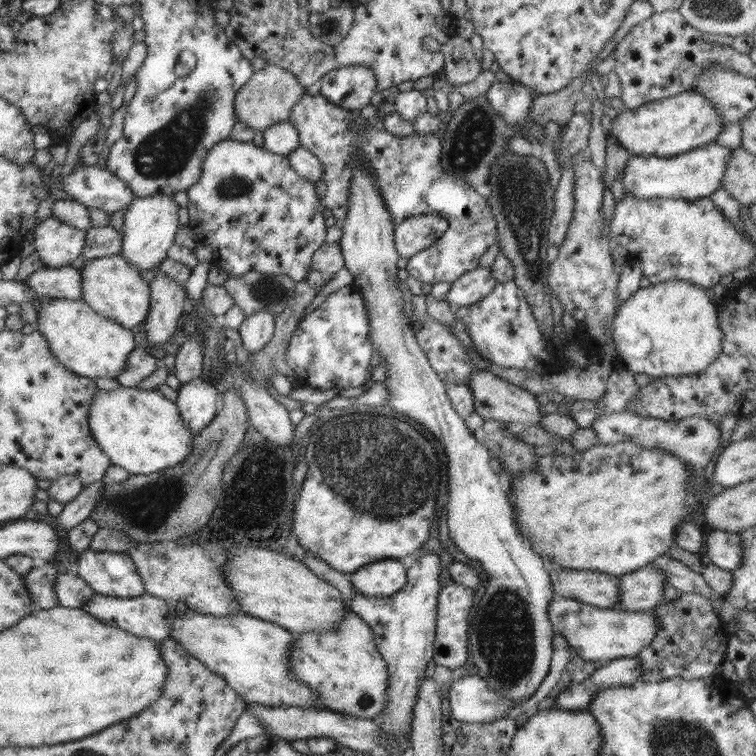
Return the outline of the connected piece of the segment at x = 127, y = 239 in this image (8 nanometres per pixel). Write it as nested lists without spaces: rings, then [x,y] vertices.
[[[174,194],[135,197],[132,204],[127,207],[122,226],[122,250],[120,255],[134,265],[136,269],[152,270],[167,257],[170,246],[174,243],[174,236],[178,232],[178,210],[180,206],[174,201]]]

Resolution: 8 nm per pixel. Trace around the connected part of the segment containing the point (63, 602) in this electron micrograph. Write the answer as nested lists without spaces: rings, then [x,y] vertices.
[[[60,573],[56,578],[56,595],[60,606],[82,609],[94,594],[94,589],[78,575]]]

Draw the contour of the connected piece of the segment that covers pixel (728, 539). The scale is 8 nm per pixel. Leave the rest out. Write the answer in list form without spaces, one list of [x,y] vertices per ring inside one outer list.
[[[706,530],[704,536],[704,560],[727,571],[742,566],[742,537],[726,530]]]

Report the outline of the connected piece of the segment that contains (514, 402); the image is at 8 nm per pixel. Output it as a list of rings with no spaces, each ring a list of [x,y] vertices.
[[[478,370],[471,377],[471,382],[468,386],[473,392],[475,412],[483,417],[484,420],[494,419],[505,423],[525,424],[525,426],[540,425],[540,422],[544,420],[544,412],[540,410],[542,406],[536,400],[533,392],[500,379],[490,371]]]

